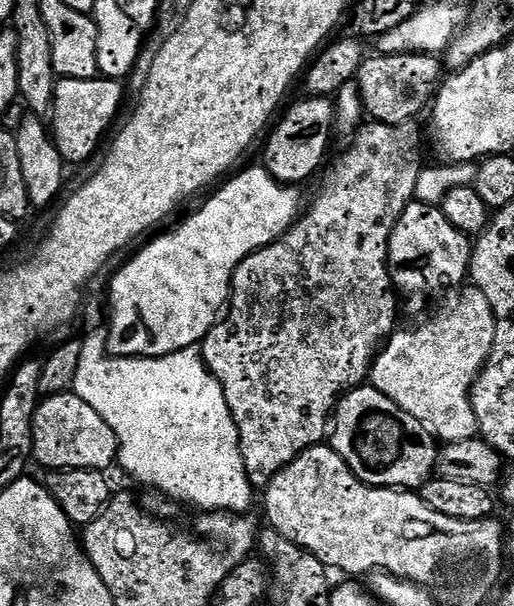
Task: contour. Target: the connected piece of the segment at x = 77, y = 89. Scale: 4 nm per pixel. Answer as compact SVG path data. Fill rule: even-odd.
M61 78L53 92L51 107L51 137L57 144L57 151L66 163L85 162L97 150L105 129L113 122L121 106L122 83L116 78L88 78L75 80Z

